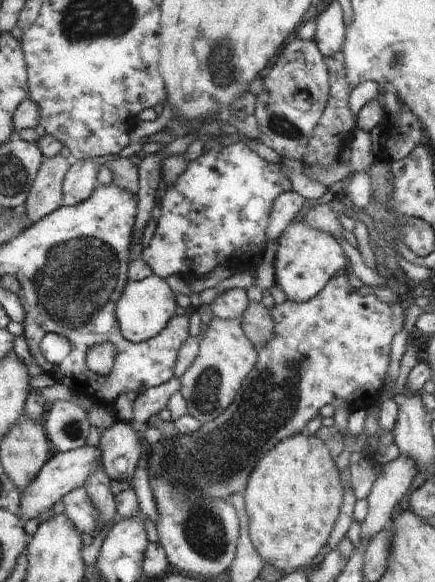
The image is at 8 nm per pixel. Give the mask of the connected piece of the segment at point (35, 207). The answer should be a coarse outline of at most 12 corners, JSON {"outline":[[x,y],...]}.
{"outline":[[60,154],[42,162],[24,205],[38,222],[63,205],[70,166]]}

